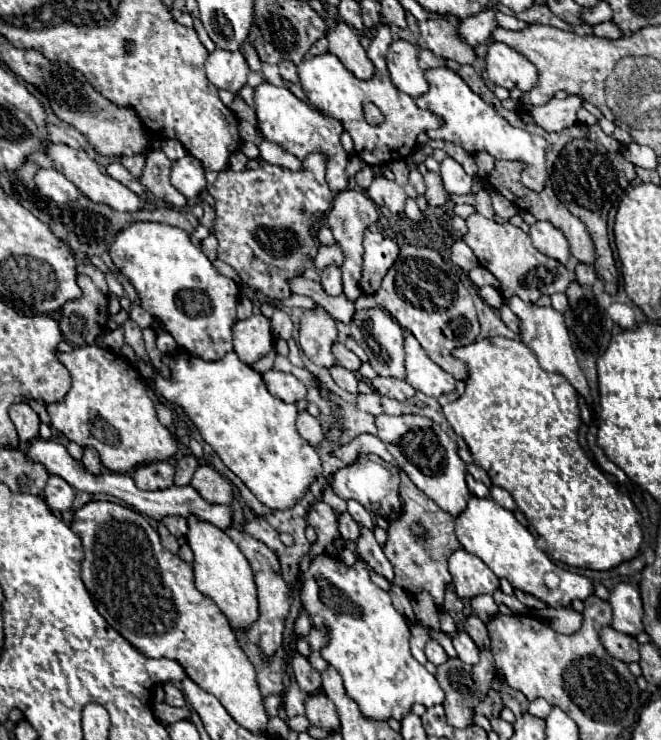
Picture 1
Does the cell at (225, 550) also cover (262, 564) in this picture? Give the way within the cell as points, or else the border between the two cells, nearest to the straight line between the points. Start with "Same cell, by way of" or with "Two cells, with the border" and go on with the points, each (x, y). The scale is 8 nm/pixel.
Two cells, with the border (225, 531), (225, 534), (233, 540), (249, 561), (257, 589), (259, 617), (256, 619), (255, 624), (247, 630), (244, 637)

